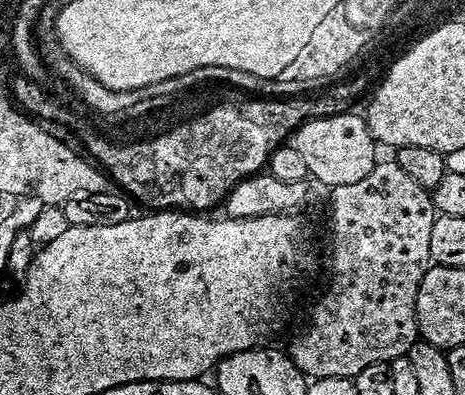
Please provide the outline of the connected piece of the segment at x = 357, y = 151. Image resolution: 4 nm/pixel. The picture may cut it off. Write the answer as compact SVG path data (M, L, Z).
M350 110L338 116L308 120L306 124L298 126L291 137L292 146L299 150L310 177L326 184L330 189L359 182L359 178L367 178L367 174L371 174L373 167L379 162L379 145L373 139L369 121L364 115L356 116L355 112Z

